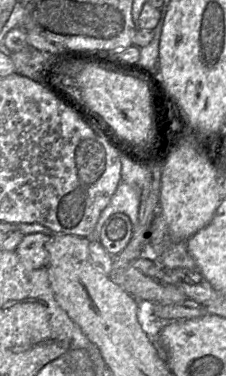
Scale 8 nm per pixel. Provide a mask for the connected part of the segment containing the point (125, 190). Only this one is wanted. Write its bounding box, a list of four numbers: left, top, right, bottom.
[87,181,140,241]

